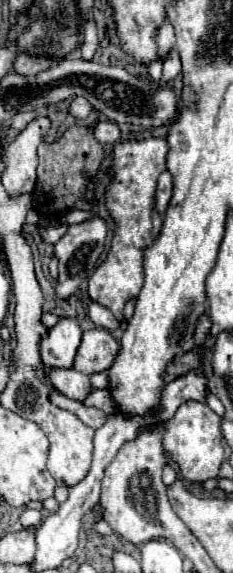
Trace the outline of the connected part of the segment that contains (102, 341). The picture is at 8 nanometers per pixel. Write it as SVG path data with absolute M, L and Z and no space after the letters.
M90 329L82 337L74 369L84 375L106 371L112 365L116 353L118 353L118 343L106 329Z

